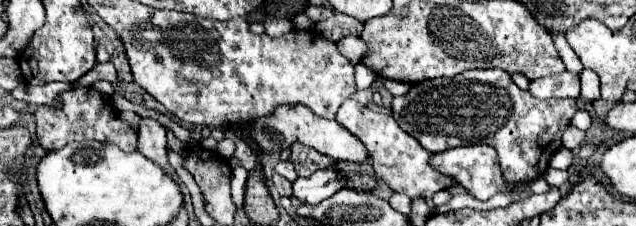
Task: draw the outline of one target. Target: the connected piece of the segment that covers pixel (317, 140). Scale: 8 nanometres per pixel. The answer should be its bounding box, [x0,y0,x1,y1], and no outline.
[250,104,368,162]

